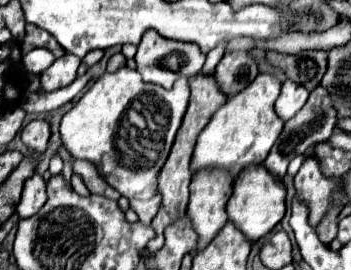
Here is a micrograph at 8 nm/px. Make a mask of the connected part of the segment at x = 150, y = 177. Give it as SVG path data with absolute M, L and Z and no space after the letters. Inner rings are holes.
M127 66L119 68L113 74L101 76L83 96L81 100L63 116L61 120L61 142L65 150L73 158L89 160L95 166L101 164L103 156L111 156L117 162L113 188L129 200L129 208L139 216L139 222L149 226L153 216L159 210L161 194L157 192L157 176L169 156L175 134L181 126L183 114L189 102L189 86L187 78L179 78L171 90L159 88L155 84L145 84L137 70L129 70ZM129 108L139 108L139 112L147 120L147 130L139 132L137 138L129 134L129 128L123 126L123 120ZM143 134L143 146L141 146Z

